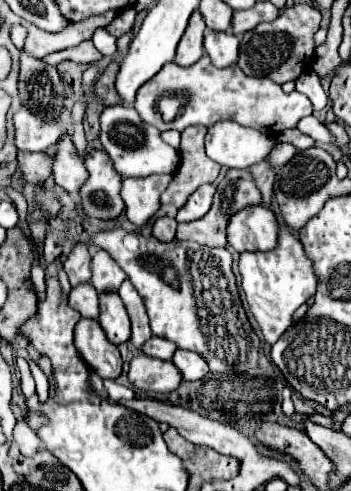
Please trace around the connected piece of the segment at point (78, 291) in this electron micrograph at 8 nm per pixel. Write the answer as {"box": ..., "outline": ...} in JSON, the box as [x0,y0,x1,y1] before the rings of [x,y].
{"box":[68,283,98,319],"outline":[[[80,283],[78,287],[74,287],[70,291],[68,303],[82,317],[90,317],[90,319],[98,317],[98,291],[94,289],[92,283]]]}

